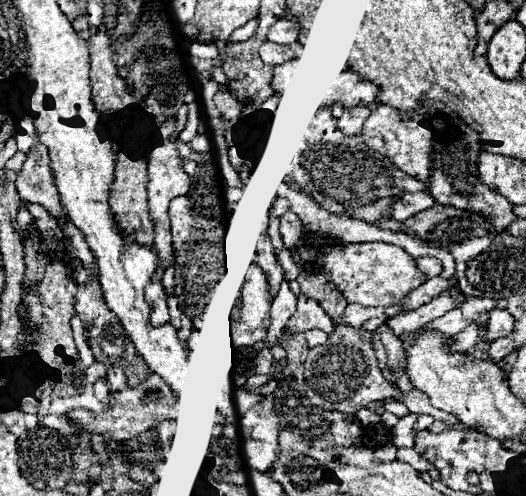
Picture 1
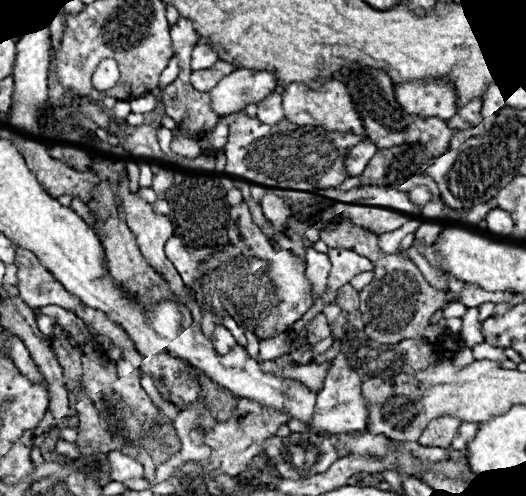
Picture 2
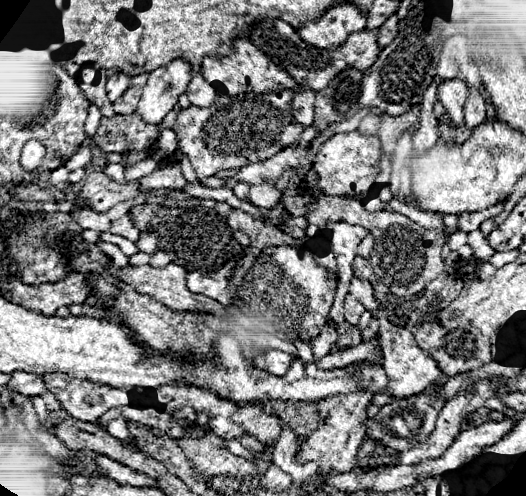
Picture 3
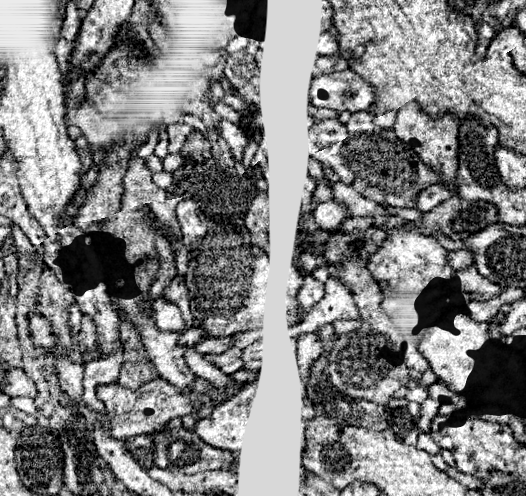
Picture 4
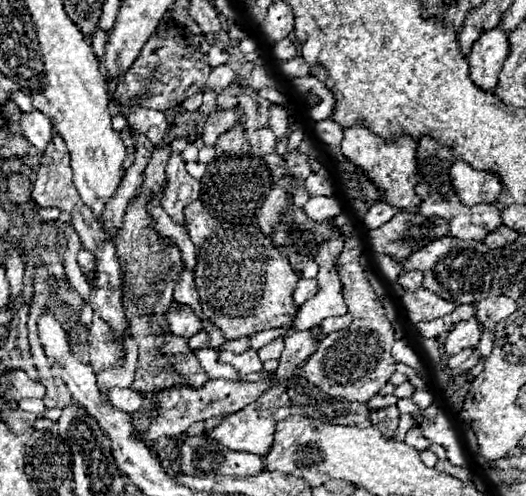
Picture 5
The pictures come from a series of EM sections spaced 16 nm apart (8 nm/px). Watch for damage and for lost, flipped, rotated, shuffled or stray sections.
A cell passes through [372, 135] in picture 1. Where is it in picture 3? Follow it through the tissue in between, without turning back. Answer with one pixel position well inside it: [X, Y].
[249, 68]

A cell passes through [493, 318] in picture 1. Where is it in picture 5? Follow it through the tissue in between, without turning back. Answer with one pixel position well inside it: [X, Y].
[467, 335]

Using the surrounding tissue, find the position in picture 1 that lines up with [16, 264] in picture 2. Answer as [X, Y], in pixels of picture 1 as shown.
[26, 154]

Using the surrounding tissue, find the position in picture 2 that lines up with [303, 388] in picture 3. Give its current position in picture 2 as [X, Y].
[235, 378]

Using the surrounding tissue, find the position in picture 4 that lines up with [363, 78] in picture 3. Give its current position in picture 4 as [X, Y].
[495, 224]

